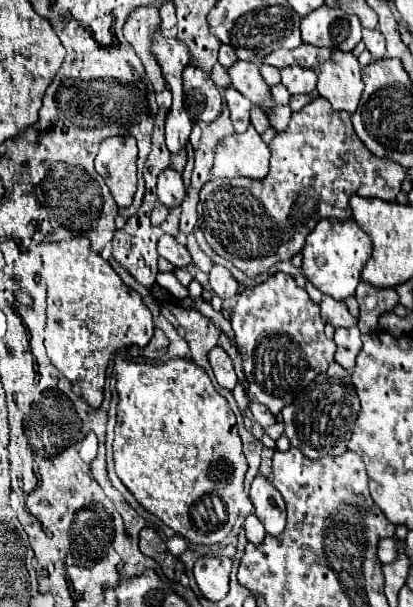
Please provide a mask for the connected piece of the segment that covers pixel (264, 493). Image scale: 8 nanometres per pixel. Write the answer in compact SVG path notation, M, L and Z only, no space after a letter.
M257 475L249 495L255 505L255 515L265 525L265 531L269 535L279 535L285 527L285 501L281 499L281 493L263 475Z

